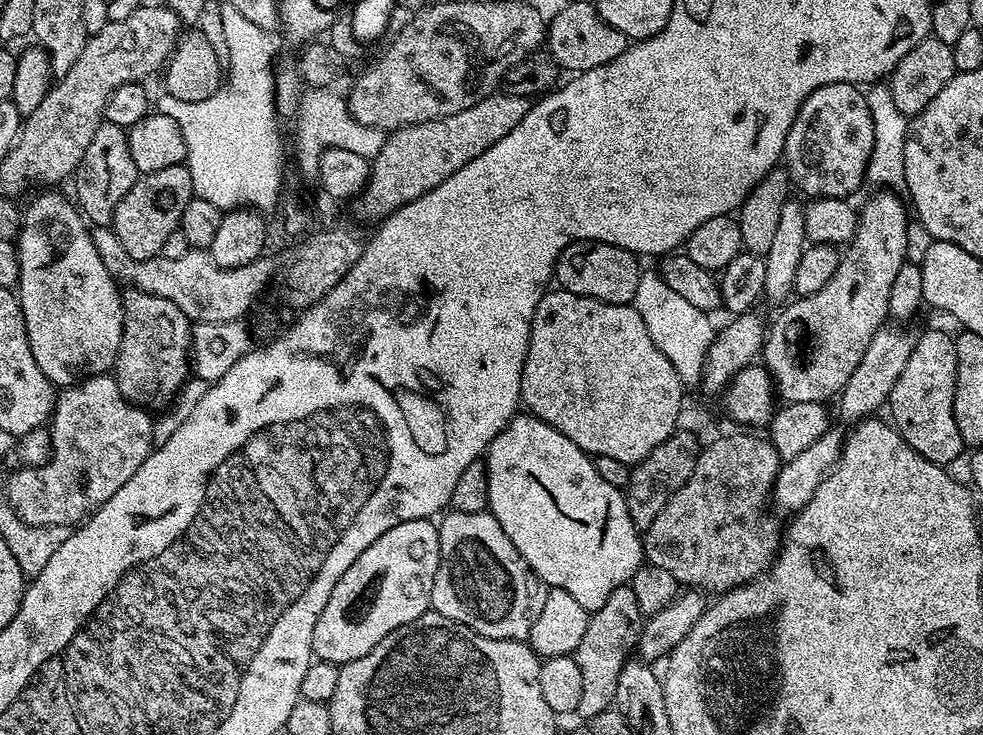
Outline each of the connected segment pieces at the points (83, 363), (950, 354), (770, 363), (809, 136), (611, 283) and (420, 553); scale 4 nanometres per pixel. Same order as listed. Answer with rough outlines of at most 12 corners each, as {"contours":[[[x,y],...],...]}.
{"contours":[[[79,207],[22,208],[18,295],[53,386],[116,366],[124,296]],[[956,341],[916,345],[886,405],[900,436],[941,466],[966,452],[954,422]],[[892,190],[834,278],[785,303],[762,364],[781,401],[839,397],[909,259]],[[857,85],[822,86],[786,134],[808,198],[865,187],[874,118]],[[597,240],[560,252],[563,291],[632,304],[642,275],[633,252]],[[431,519],[402,522],[330,590],[312,655],[338,665],[429,611]]]}

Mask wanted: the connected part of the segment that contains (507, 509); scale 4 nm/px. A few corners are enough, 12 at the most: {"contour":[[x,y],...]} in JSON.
{"contour":[[517,414],[488,506],[530,570],[597,612],[645,563],[624,492]]}

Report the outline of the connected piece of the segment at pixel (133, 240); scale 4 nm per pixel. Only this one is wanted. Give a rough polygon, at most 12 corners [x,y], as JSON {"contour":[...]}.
{"contour":[[187,163],[143,173],[110,227],[135,260],[160,255],[193,198]]}

